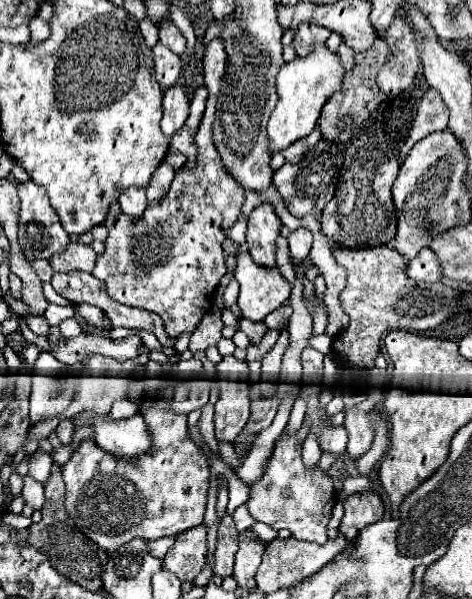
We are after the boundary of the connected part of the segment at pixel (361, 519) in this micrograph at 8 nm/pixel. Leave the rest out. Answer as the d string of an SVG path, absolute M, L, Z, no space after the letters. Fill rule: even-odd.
M373 490L355 492L355 494L347 496L343 506L345 506L345 516L341 520L339 532L343 532L351 544L355 542L357 534L365 526L379 522L383 518L383 512L385 512L379 494Z

